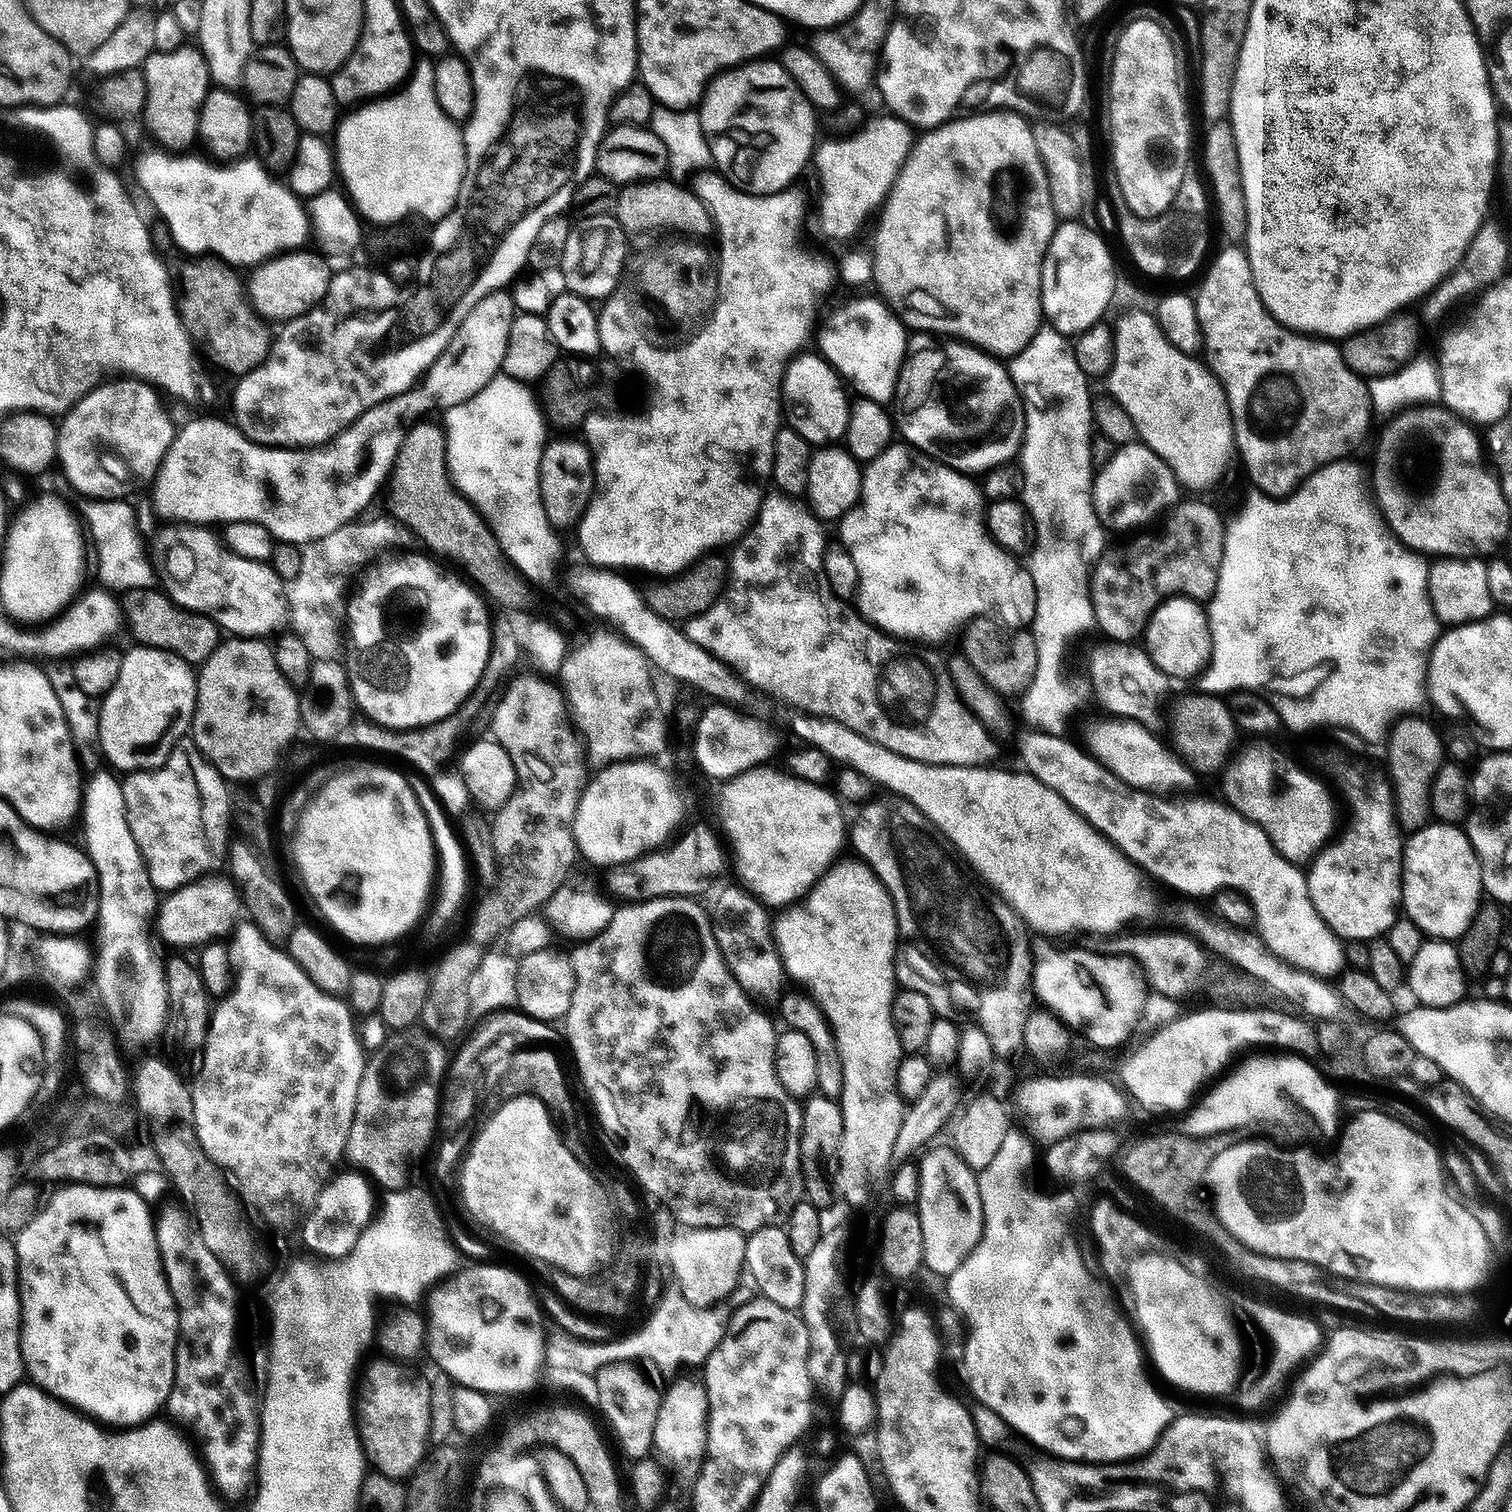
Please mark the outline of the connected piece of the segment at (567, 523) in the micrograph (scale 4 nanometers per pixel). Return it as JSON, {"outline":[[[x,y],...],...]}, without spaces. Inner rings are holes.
{"outline":[[[549,439],[545,443],[540,459],[540,497],[546,510],[546,518],[552,523],[553,528],[575,529],[583,518],[589,502],[592,501],[595,487],[596,473],[592,452],[583,439]]]}

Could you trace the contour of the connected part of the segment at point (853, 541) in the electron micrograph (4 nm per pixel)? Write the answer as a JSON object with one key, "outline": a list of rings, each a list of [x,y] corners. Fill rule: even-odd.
{"outline":[[[893,442],[888,445],[878,458],[867,461],[862,468],[864,477],[860,487],[860,503],[855,504],[851,510],[838,521],[840,528],[839,543],[854,558],[854,566],[858,566],[858,586],[854,597],[855,607],[864,619],[869,620],[875,628],[881,632],[887,632],[889,636],[895,636],[904,642],[916,642],[921,640],[928,646],[940,646],[943,640],[948,640],[952,635],[959,633],[975,616],[984,616],[987,612],[997,612],[1008,626],[1031,625],[1036,613],[1036,591],[1034,582],[1030,578],[1027,567],[1020,564],[1013,553],[1006,551],[999,542],[988,533],[986,519],[986,496],[979,483],[975,484],[971,475],[954,470],[946,466],[943,460],[935,460],[934,457],[920,452],[912,445],[903,442]]]}

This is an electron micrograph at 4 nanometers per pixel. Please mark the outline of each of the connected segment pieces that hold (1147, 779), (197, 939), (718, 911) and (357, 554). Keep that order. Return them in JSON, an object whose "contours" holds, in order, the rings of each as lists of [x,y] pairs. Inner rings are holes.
{"contours":[[[[1104,719],[1108,720],[1096,720],[1089,726],[1086,748],[1099,764],[1109,768],[1122,782],[1148,792],[1168,794],[1171,793],[1171,788],[1188,788],[1198,780],[1197,773],[1193,772],[1165,741],[1164,745],[1153,729],[1133,720]]],[[[205,874],[199,880],[191,880],[167,893],[159,901],[154,917],[154,932],[168,944],[196,944],[224,938],[233,931],[237,923],[238,888],[227,875]],[[224,936],[224,937],[220,937]]],[[[735,887],[722,889],[716,896],[716,905],[710,908],[714,938],[738,986],[742,986],[742,990],[752,997],[753,1001],[775,1005],[785,991],[786,973],[776,944],[772,940],[772,920],[769,909],[747,888]]],[[[385,516],[377,520],[361,519],[342,526],[334,530],[334,534],[326,534],[326,538],[316,540],[302,550],[302,567],[298,570],[298,578],[286,584],[288,619],[291,631],[302,638],[313,661],[335,660],[340,656],[340,643],[346,640],[346,613],[350,599],[348,583],[352,575],[367,560],[375,561],[391,540],[409,539],[410,533],[403,524]]]]}

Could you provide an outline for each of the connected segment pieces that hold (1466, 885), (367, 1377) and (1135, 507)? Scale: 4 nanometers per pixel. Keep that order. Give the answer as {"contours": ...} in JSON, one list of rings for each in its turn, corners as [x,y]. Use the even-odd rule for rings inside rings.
{"contours":[[[[1430,822],[1426,827],[1411,833],[1403,841],[1404,874],[1402,877],[1402,912],[1419,926],[1425,937],[1456,942],[1475,918],[1485,895],[1482,870],[1478,854],[1468,840],[1467,831],[1455,824]]],[[[379,1359],[369,1362],[354,1392],[356,1433],[360,1436],[360,1447],[364,1449],[367,1463],[375,1471],[393,1478],[407,1478],[423,1462],[430,1448],[432,1384],[407,1363]]],[[[1139,441],[1121,445],[1110,462],[1093,477],[1092,505],[1105,529],[1126,530],[1146,523],[1160,510],[1173,507],[1178,501],[1180,485],[1169,464]]]]}

